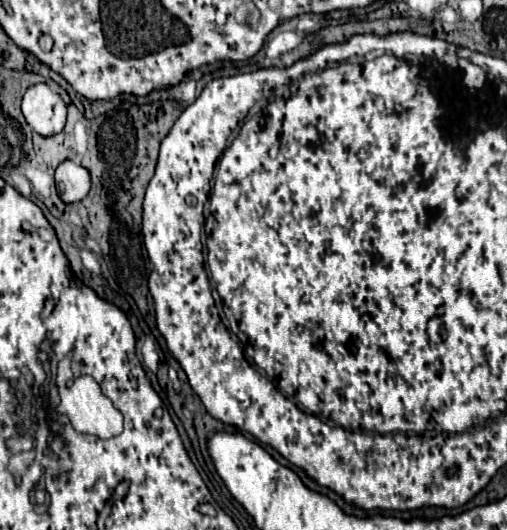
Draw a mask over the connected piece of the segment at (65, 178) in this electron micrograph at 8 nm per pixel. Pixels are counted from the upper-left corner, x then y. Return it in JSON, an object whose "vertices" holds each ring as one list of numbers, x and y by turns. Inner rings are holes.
{"vertices":[[64,161,56,169,56,189,64,203,82,201,90,191,90,173,74,161]]}

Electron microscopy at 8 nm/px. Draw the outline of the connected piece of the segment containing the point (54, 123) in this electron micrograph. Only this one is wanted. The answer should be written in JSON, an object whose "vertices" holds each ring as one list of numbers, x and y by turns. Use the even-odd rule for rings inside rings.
{"vertices":[[38,83,26,91,22,99,22,113,26,123,42,137,60,133,66,123,64,101,44,83]]}

